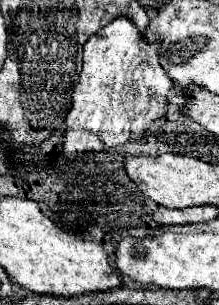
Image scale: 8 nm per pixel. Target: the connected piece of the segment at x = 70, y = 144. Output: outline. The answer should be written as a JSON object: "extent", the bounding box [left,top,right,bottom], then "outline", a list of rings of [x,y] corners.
{"extent":[63,16,173,160],"outline":[[[117,16],[95,32],[83,46],[83,70],[73,92],[73,106],[65,120],[63,152],[69,160],[85,152],[103,152],[127,140],[141,138],[153,120],[165,114],[167,92],[173,82],[159,64],[161,44],[149,44],[133,20]]]}

